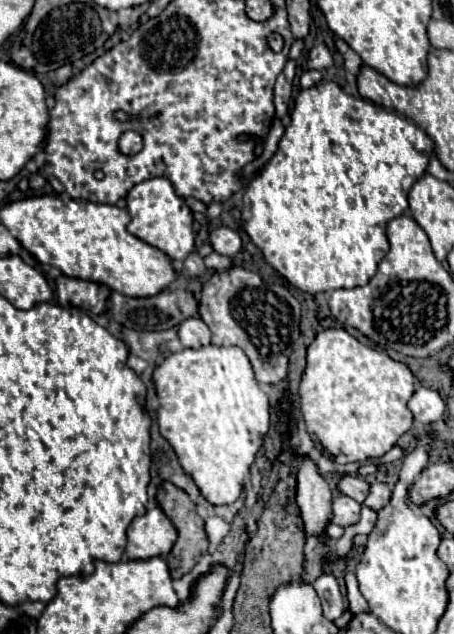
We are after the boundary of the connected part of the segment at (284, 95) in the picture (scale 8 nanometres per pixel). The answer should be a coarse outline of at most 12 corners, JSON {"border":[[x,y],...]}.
{"border":[[289,60],[275,84],[275,114],[289,114],[295,60]]}

